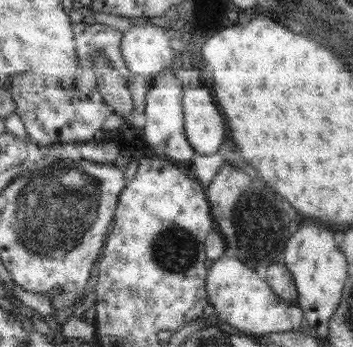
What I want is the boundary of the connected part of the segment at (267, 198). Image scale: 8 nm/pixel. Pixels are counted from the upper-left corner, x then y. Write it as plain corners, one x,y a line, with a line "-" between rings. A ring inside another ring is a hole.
230,162
223,164
206,191
215,216
216,229
225,236
228,251
232,256
238,257
254,269
258,266
268,268
274,263
284,263
285,248
294,235
292,220
286,222
290,216
288,212
292,212
288,200
280,198
274,188
272,192
268,192
266,182
260,182
246,172
236,170
236,166
-
232,250
236,250
236,254
232,254

